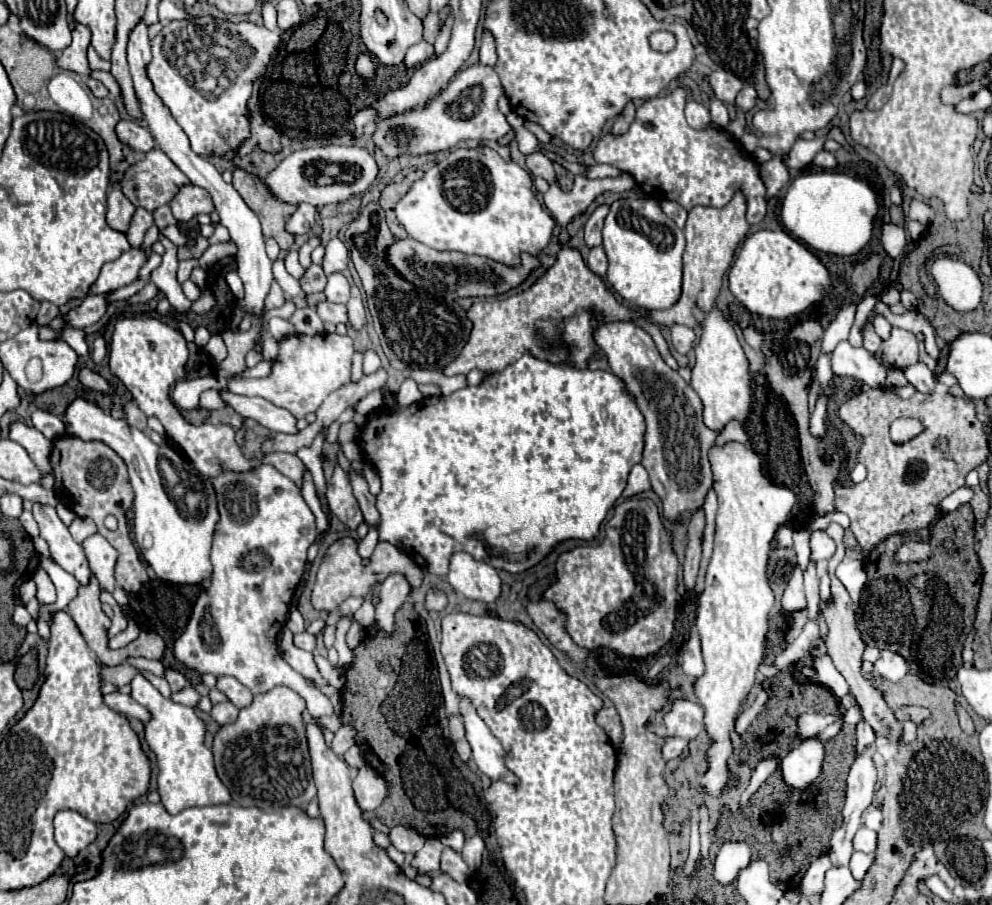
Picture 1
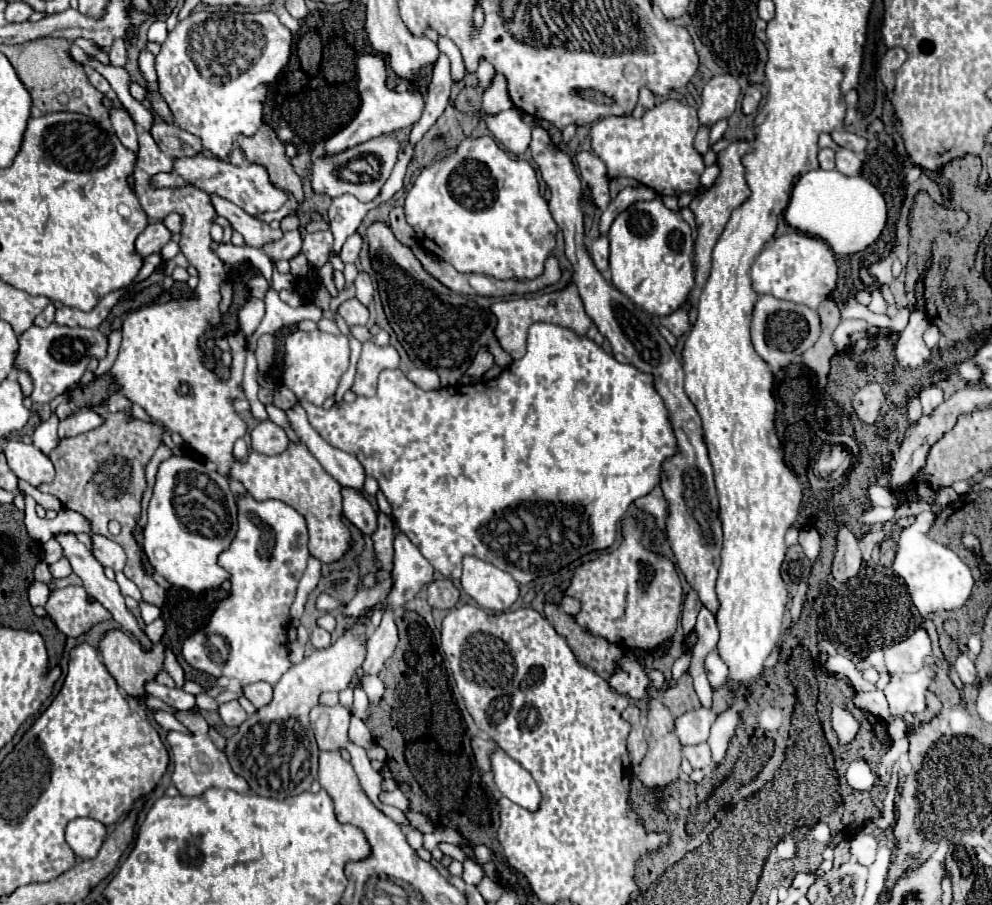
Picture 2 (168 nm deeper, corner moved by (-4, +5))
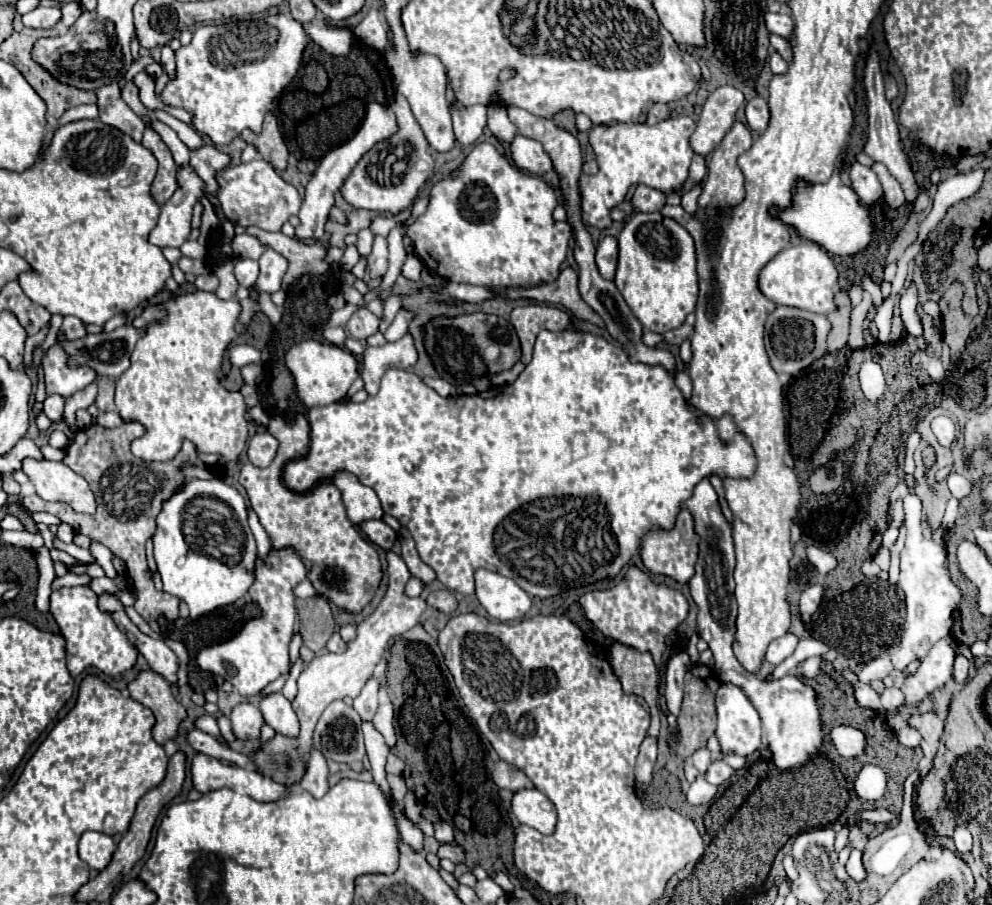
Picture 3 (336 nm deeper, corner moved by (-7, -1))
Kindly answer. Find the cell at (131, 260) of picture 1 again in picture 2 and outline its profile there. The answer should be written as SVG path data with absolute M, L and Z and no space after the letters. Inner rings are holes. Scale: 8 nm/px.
M150 223L136 239L136 253L144 259L152 253L158 253L170 241L170 231L160 223Z

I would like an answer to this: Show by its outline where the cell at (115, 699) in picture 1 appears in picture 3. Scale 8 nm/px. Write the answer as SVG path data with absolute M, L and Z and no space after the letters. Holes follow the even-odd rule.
M195 729L189 733L189 743L199 751L199 753L205 753L209 757L215 757L215 759L225 759L225 761L231 761L239 767L249 767L249 763L253 763L253 759L249 759L247 755L241 755L233 749L225 749L215 737Z

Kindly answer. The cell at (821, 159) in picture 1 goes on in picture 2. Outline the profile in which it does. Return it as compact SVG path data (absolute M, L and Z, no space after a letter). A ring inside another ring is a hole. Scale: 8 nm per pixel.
M848 149L836 151L836 169L838 171L842 171L844 175L858 175L860 167L862 167L860 155L856 155L854 151L848 151Z

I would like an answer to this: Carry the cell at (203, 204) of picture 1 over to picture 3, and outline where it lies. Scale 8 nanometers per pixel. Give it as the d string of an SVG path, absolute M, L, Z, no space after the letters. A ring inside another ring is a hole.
M247 229L247 233L255 235L257 239L261 239L263 245L279 251L289 261L281 284L285 291L297 280L299 275L305 275L305 273L323 275L323 273L331 271L331 265L325 261L327 249L331 247L329 245L329 239L331 239L329 233L325 233L321 239L317 239L311 245L301 243L295 237L285 237L283 233L265 233L263 229Z

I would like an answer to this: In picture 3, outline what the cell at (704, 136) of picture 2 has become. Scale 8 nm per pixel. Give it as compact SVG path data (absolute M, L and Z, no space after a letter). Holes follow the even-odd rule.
M693 155L693 163L691 163L691 167L689 167L689 177L687 177L687 181L675 191L675 193L679 193L679 195L683 195L683 193L687 193L691 187L695 187L697 183L701 183L703 181L703 177L705 177L705 159L701 157L701 155Z

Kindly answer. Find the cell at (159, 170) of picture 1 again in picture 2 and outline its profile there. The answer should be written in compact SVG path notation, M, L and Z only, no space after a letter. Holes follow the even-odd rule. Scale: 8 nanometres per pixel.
M196 155L196 157L176 157L172 171L162 171L158 175L152 175L150 179L152 187L198 187L206 193L216 193L232 203L238 203L238 207L242 207L246 213L250 215L258 215L262 211L276 211L284 205L284 201L288 199L288 195L284 191L278 191L276 187L272 187L272 183L268 181L266 169L262 165L244 165L244 167L234 167L230 163L224 163L220 159L208 159L204 155Z

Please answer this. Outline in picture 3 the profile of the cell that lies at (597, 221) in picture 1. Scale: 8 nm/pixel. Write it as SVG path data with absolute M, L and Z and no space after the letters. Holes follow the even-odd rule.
M639 185L633 195L633 215L638 212L650 213L661 209L665 205L665 195L657 189L651 189L647 185Z

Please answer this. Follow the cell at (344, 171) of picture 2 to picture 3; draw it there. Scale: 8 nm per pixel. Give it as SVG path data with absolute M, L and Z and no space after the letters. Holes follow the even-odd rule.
M397 95L391 103L391 109L397 117L397 133L385 141L379 141L369 149L361 161L355 165L351 175L341 187L343 197L355 207L355 209L371 209L371 211L389 211L399 213L413 205L419 189L425 185L429 175L433 173L433 157L429 153L427 137L421 129L421 125L415 121L409 103L405 97ZM379 165L379 167L373 167Z

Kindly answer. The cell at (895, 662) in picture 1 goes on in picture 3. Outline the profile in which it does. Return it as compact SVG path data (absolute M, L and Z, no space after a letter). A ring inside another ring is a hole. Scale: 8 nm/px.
M907 533L899 559L901 559L899 587L905 593L907 615L905 615L901 649L891 657L891 661L897 669L905 669L913 659L923 659L929 653L929 649L935 645L935 641L949 635L955 613L961 603L961 591L951 581L949 571L943 567L945 549L933 543L931 539L925 539L923 533L911 533L911 535Z

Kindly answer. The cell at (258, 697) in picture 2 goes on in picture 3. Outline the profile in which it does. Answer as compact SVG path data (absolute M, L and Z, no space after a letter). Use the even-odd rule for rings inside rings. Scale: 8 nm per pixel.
M271 693L261 701L261 713L269 727L273 727L283 737L299 735L299 719L291 707L291 701L281 693Z

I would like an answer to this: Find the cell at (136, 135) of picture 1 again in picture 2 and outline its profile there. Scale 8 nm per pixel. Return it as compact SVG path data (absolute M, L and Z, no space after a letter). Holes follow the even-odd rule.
M154 117L154 123L150 127L150 135L154 137L158 149L170 157L182 157L182 155L198 155L202 151L202 145L198 139L180 127L170 127L162 123L158 117Z

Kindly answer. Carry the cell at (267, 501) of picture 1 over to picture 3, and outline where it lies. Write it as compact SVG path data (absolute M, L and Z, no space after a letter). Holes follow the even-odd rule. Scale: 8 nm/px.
M271 549L267 559L257 559L255 583L251 585L249 595L263 609L263 617L247 621L231 641L199 651L197 665L221 675L225 681L231 681L243 697L259 695L271 681L289 671L289 643L295 623L293 587L303 579L307 579L305 565L291 549Z

